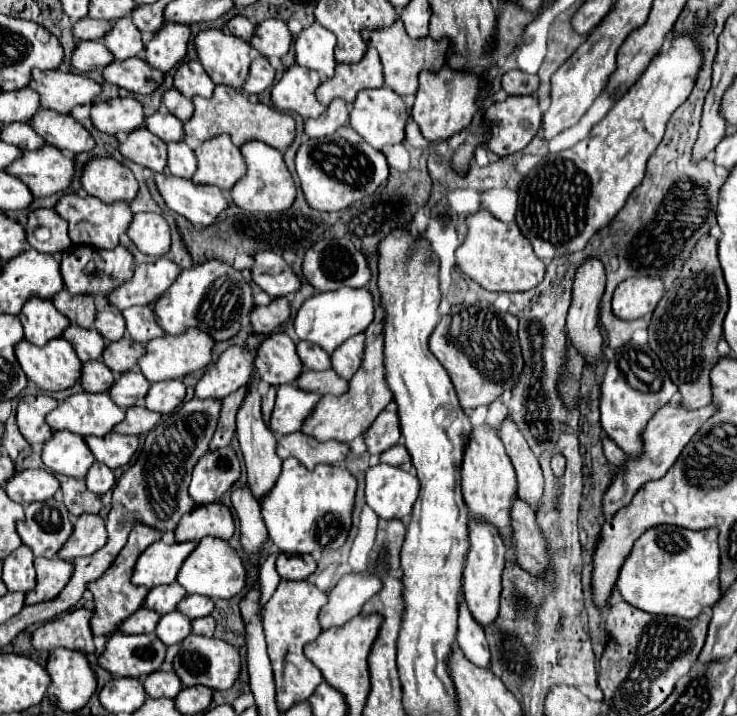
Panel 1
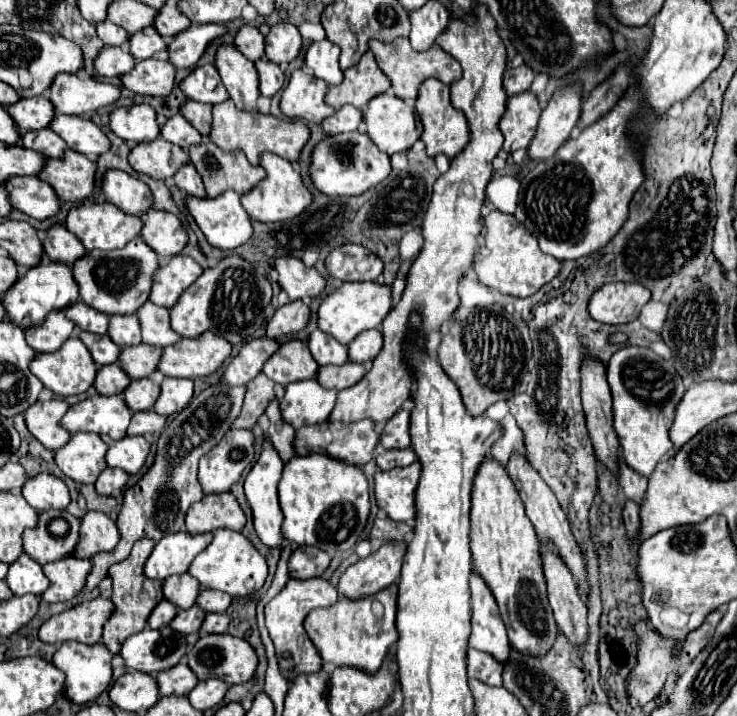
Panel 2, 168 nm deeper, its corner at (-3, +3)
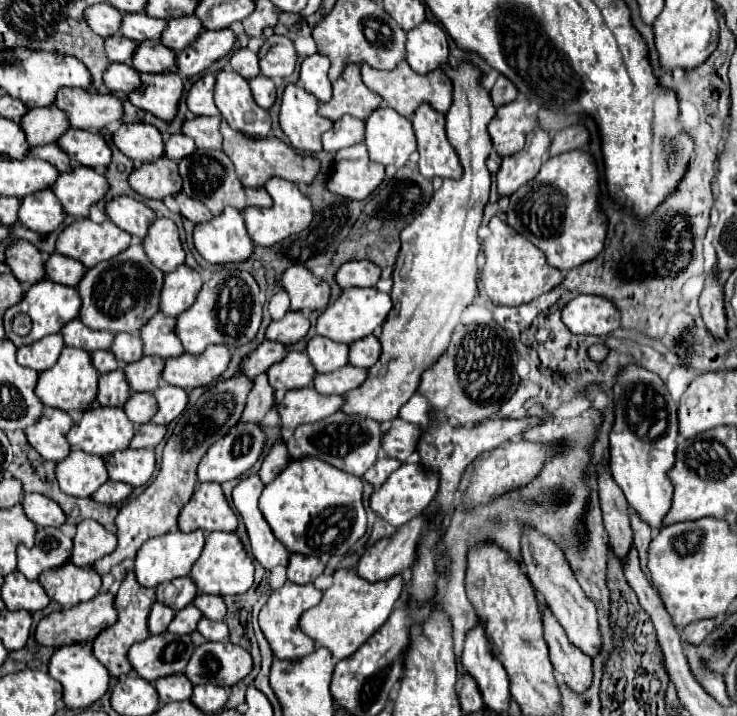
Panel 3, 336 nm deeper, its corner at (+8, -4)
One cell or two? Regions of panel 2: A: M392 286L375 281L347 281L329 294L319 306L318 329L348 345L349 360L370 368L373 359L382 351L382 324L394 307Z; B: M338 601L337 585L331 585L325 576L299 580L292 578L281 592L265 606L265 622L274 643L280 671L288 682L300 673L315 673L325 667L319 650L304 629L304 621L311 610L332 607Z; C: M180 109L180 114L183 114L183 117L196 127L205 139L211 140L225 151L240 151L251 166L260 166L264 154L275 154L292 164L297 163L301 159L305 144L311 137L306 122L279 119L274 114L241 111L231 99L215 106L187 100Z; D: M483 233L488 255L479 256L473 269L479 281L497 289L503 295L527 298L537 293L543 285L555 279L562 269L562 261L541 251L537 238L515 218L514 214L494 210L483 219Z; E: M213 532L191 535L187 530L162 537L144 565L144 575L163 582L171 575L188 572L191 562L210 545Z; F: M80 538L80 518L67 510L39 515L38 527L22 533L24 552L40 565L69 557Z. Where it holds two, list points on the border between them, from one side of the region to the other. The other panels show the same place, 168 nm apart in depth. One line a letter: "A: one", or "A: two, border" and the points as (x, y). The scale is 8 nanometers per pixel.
A: two, border (380, 329), (370, 328), (364, 330), (348, 345)
B: one
C: two, border (214, 106), (211, 109), (211, 129), (208, 138)
D: one
E: one
F: one

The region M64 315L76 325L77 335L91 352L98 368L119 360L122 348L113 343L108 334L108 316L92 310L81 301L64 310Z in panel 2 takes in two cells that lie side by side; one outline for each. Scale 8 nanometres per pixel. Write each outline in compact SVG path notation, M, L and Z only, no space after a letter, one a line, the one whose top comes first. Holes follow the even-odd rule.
M81 301L74 303L74 306L64 310L64 315L76 325L77 331L85 331L88 334L108 334L108 316L92 310L86 303Z
M78 331L77 335L91 352L91 356L93 356L98 368L118 362L122 348L113 343L109 334L95 335L88 334L85 331Z

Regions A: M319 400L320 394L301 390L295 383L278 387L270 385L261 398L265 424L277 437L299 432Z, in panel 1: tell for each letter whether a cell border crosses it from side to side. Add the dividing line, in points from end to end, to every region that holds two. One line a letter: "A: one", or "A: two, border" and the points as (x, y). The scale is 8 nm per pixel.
A: two, border (277, 387), (274, 403), (268, 415), (269, 424)

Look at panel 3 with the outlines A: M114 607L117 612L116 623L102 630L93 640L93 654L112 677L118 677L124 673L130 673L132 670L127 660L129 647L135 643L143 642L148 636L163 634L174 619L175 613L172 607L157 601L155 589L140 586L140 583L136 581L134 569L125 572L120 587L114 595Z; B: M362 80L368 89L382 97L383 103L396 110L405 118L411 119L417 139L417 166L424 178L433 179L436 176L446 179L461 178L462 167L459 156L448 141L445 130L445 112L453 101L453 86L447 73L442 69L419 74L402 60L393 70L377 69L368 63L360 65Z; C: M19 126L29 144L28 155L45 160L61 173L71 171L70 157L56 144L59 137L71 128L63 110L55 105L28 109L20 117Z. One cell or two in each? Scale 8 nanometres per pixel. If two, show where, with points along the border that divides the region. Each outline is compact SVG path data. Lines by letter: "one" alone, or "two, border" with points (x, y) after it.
A: two, border (157, 601), (151, 606), (146, 621), (147, 630), (150, 635)
B: two, border (444, 113), (424, 101), (413, 112), (411, 118)
C: two, border (55, 143), (52, 141), (49, 144), (29, 146)

